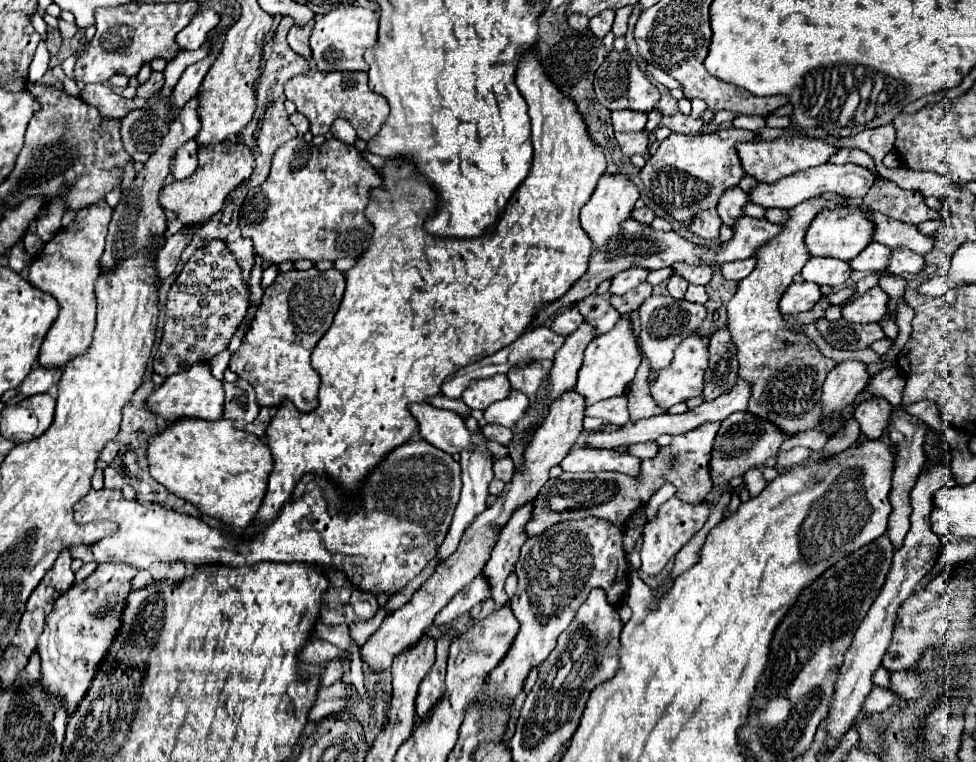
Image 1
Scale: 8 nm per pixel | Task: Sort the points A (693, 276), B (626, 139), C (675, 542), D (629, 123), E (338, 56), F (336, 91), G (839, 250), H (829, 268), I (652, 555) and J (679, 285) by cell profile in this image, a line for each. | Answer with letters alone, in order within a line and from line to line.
A
B
C I
D
E
F
G
H
J

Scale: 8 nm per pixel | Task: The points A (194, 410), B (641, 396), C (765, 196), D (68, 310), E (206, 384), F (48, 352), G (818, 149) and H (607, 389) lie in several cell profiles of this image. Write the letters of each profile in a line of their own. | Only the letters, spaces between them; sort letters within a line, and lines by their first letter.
A E
B
C
D F
G
H

